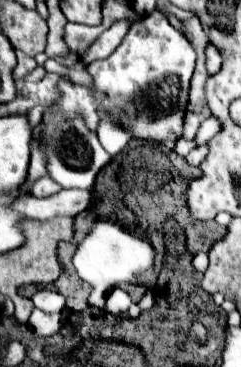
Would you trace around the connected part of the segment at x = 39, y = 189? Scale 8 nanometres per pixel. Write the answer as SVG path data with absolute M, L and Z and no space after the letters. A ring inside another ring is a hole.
M43 176L41 180L35 180L35 184L31 186L33 196L51 196L51 194L55 194L59 190L61 190L61 186L55 184L49 176Z

